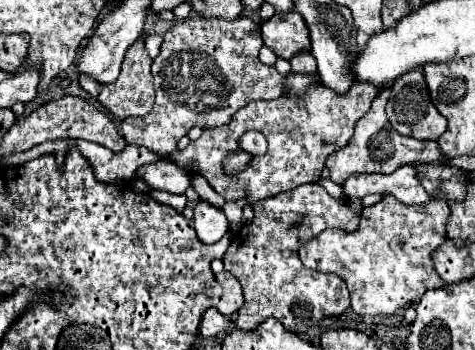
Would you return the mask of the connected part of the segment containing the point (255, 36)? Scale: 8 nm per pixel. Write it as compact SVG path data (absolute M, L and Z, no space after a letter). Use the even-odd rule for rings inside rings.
M244 16L238 20L224 20L224 18L186 18L178 20L166 34L160 54L152 62L152 76L156 88L156 102L152 112L142 118L124 118L122 120L122 134L128 144L140 144L156 154L170 154L176 150L176 142L188 134L192 126L200 128L214 128L224 126L232 120L238 108L248 104L248 100L274 100L282 96L282 74L274 66L262 64L258 58L258 50L262 48L260 26Z

